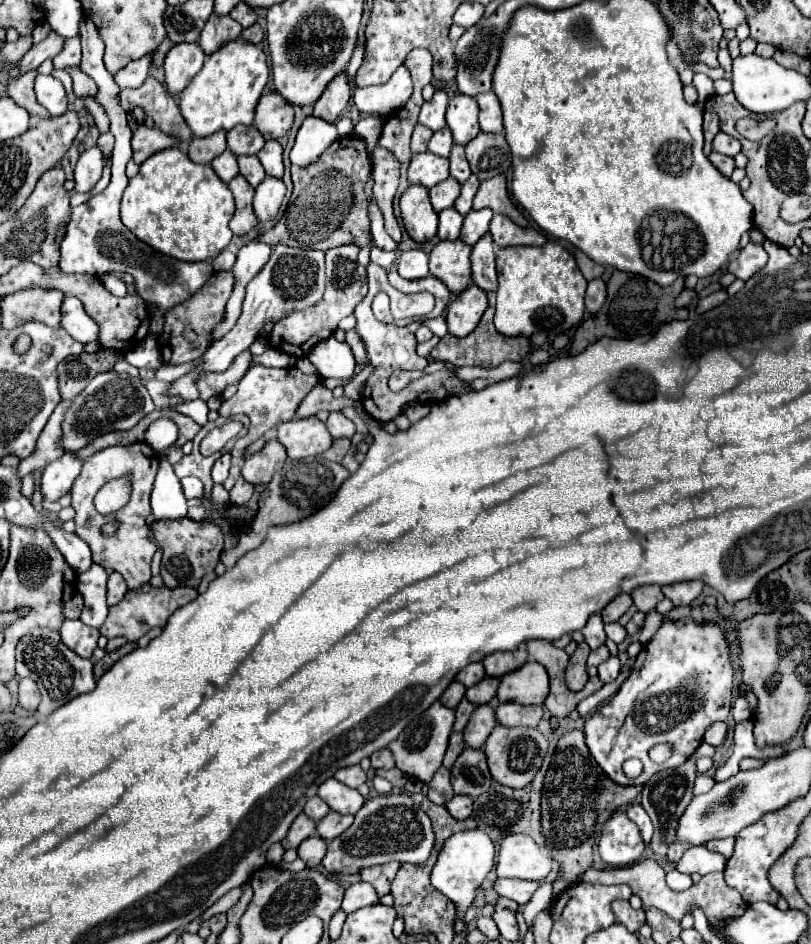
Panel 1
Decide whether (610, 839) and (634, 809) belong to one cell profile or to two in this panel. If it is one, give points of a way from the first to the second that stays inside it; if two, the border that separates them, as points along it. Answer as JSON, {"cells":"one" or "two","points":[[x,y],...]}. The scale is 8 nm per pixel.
{"cells":"two","points":[[625,810],[628,819],[631,819],[633,822],[635,822],[637,828],[639,828],[641,838],[643,839],[643,842],[645,843],[646,847]]}

